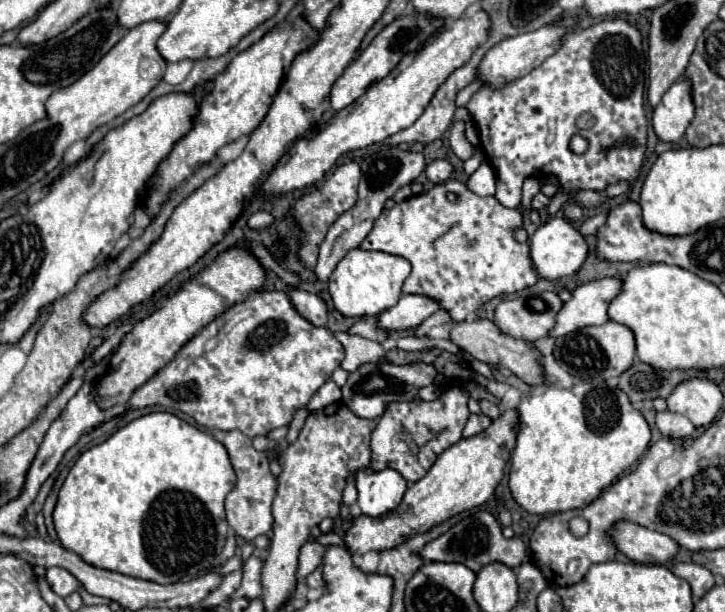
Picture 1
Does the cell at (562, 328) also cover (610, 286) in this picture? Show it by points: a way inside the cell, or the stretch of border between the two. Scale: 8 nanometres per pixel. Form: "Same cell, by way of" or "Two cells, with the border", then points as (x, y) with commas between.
Same cell, by way of (581, 303)

